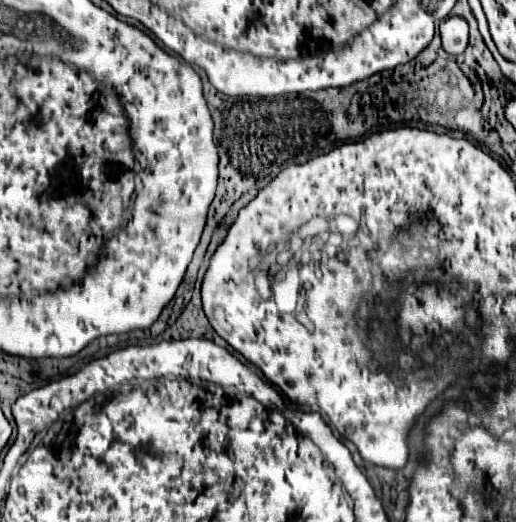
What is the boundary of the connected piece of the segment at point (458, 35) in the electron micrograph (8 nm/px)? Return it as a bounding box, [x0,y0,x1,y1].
[441,16,469,56]

